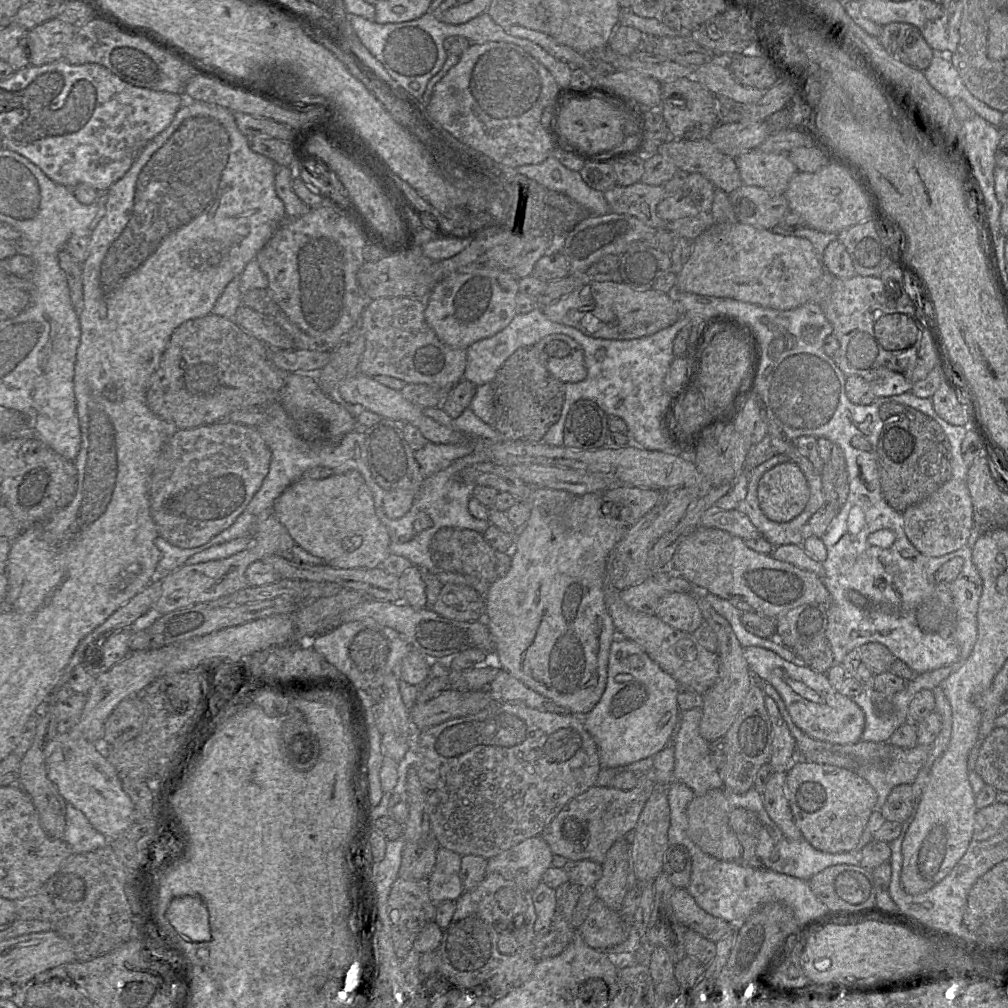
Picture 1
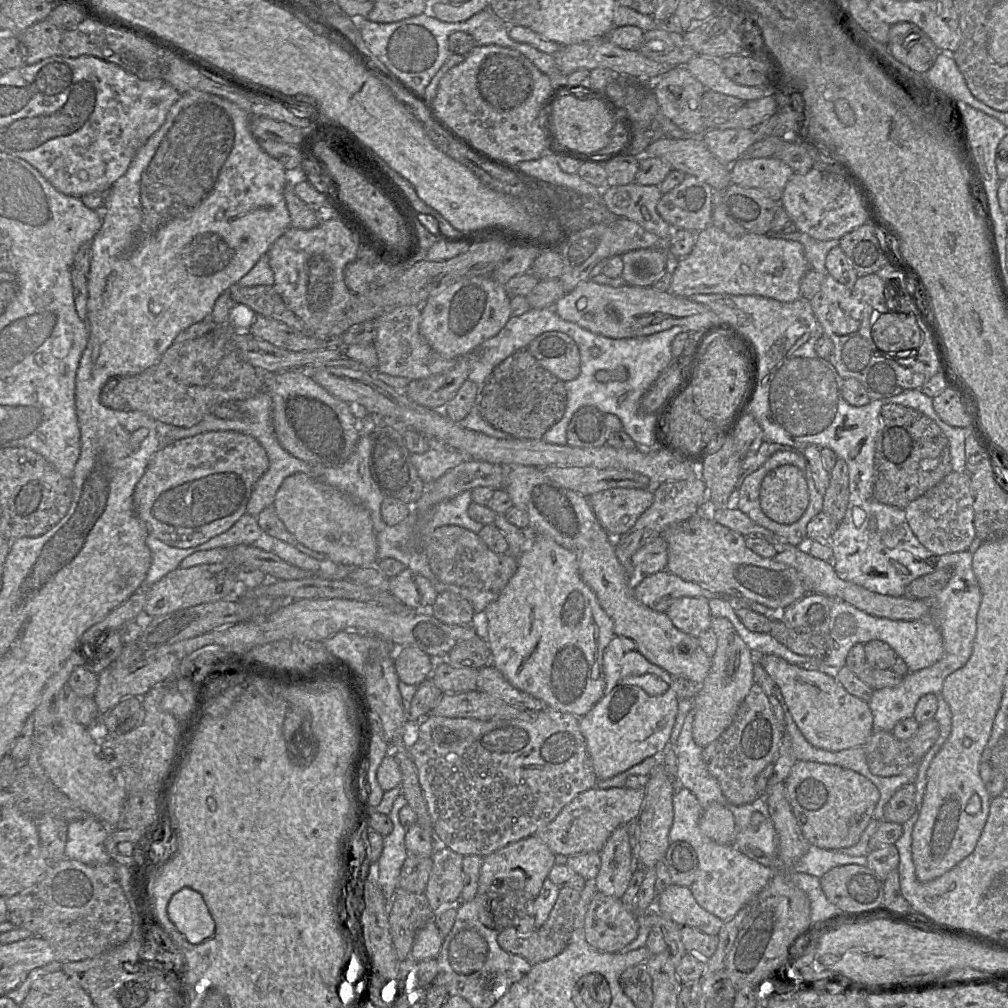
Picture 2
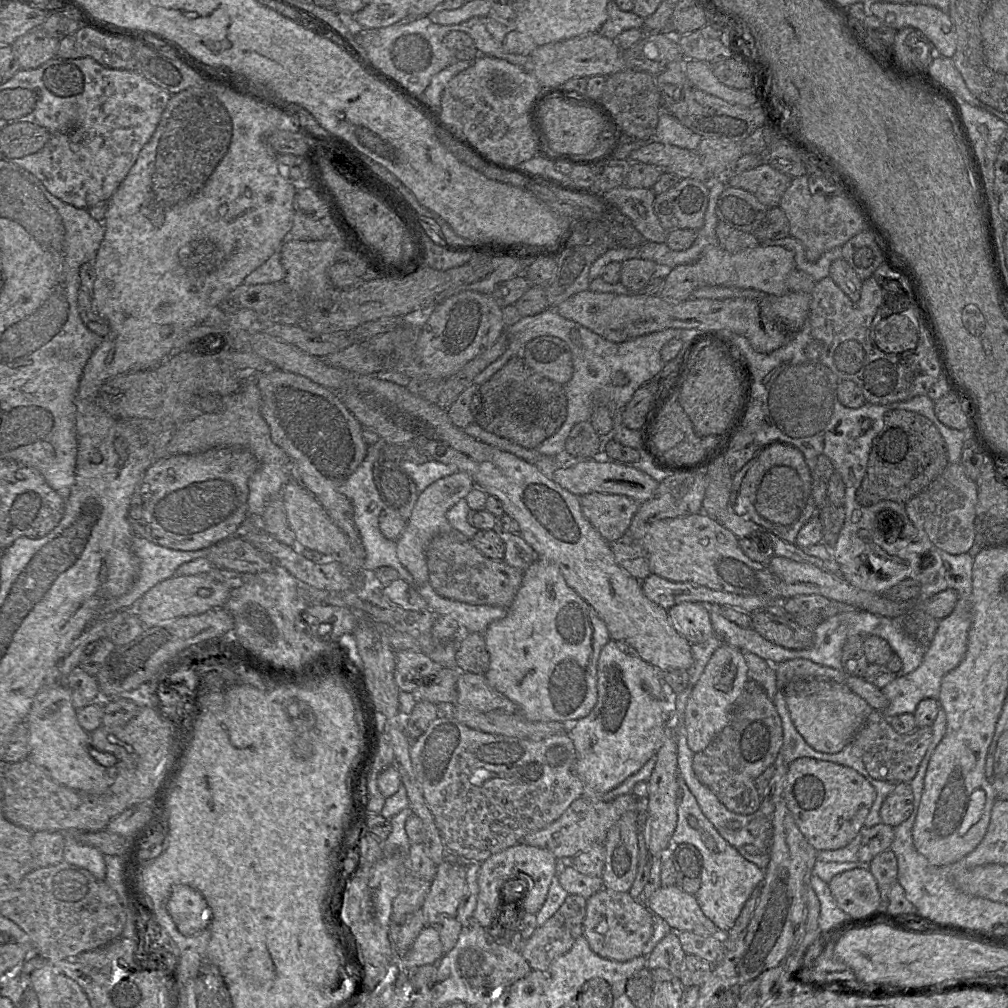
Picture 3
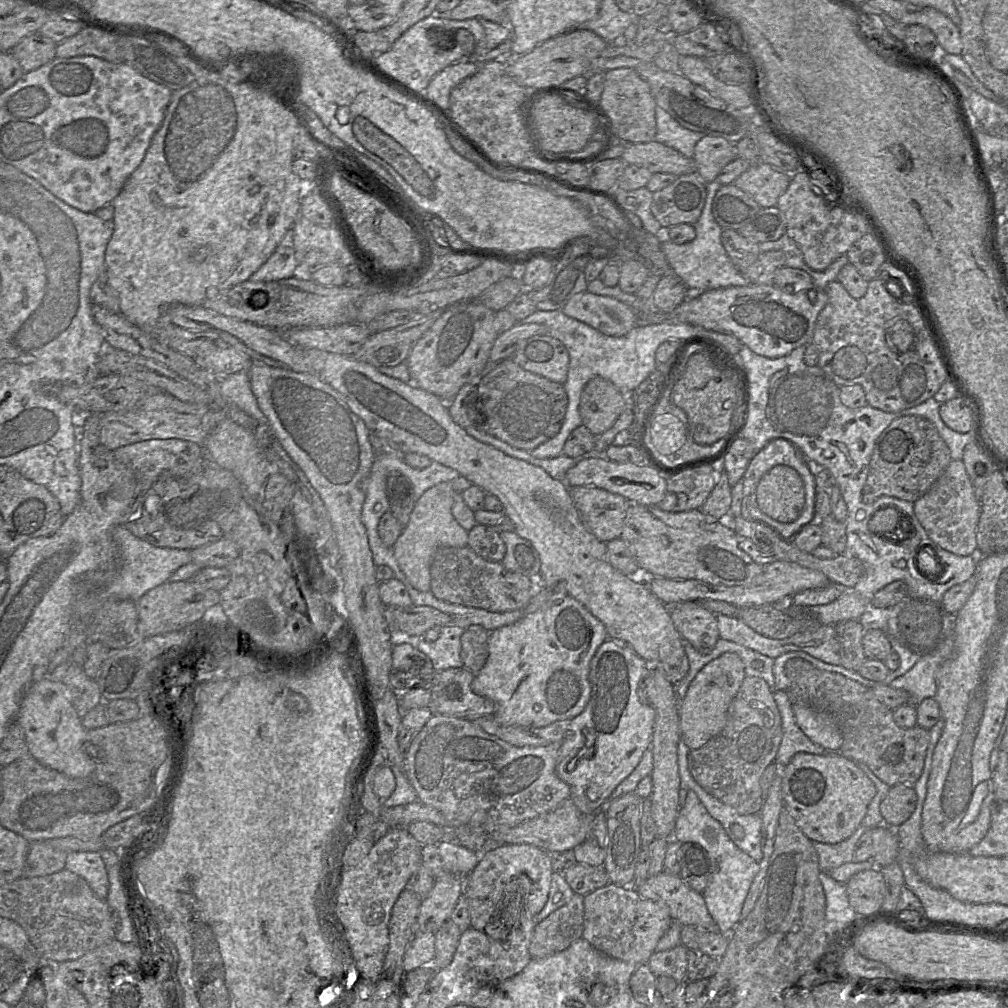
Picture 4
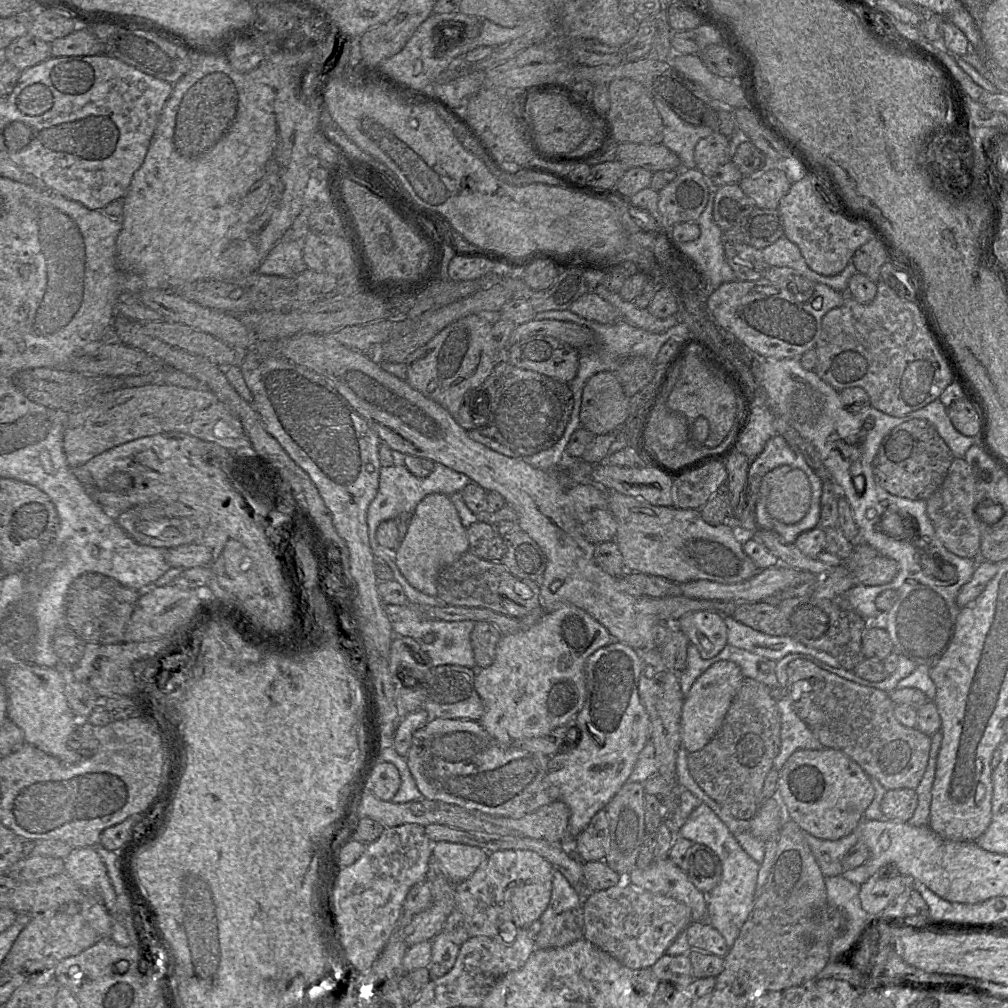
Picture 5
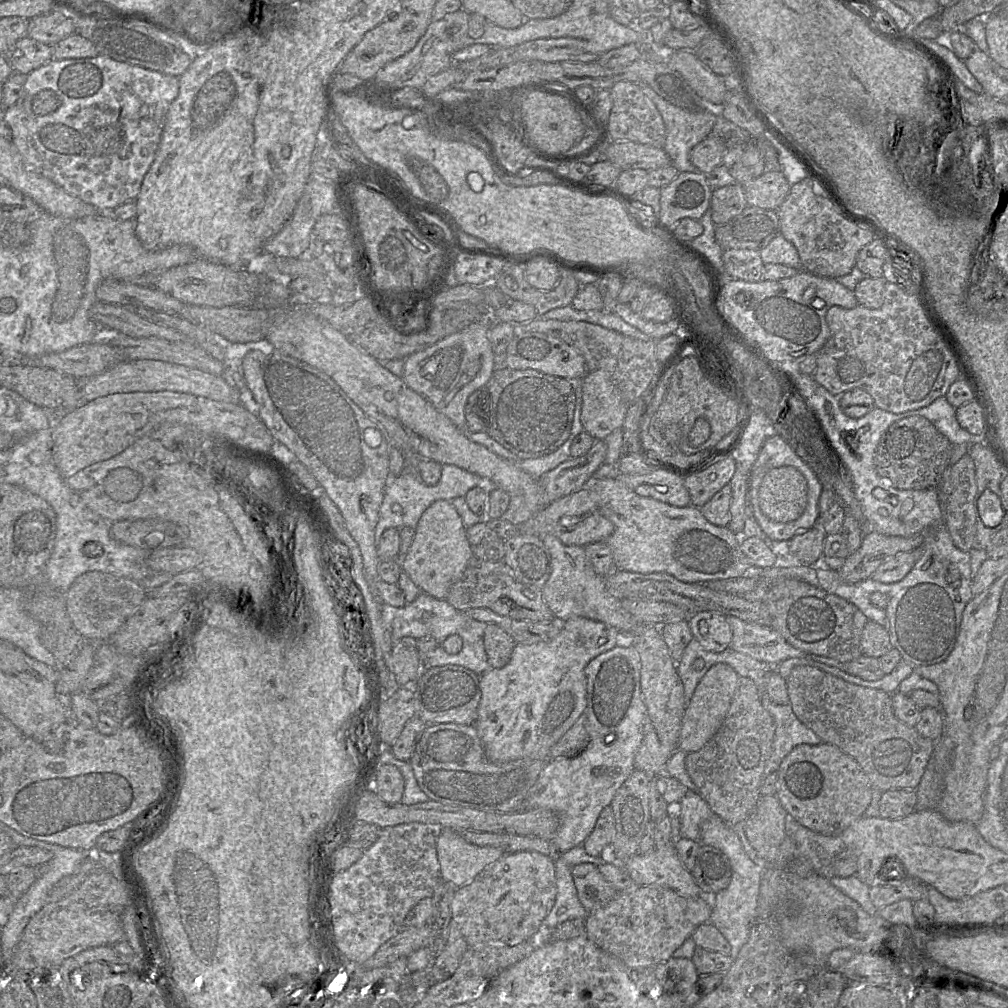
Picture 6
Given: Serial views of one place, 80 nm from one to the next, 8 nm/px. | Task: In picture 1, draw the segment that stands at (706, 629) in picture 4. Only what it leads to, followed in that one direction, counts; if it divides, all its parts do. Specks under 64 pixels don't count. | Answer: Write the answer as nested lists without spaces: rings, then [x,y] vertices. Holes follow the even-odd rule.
[[[668,593],[660,600],[655,615],[671,627],[688,633],[694,633],[704,621],[692,593]]]

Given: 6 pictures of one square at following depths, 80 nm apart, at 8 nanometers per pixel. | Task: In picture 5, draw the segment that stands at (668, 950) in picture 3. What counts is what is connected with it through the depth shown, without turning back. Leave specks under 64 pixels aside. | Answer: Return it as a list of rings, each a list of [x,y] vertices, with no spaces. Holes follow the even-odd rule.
[[[664,954],[652,967],[651,970],[660,981],[673,984],[675,987],[687,989],[695,980],[689,956],[670,956]]]

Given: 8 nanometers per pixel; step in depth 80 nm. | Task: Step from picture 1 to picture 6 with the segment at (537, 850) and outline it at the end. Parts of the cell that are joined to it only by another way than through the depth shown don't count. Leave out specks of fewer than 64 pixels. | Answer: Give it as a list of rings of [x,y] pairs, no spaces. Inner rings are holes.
[[[536,851],[505,853],[485,866],[470,884],[454,890],[451,920],[458,924],[469,947],[488,944],[514,946],[535,940],[544,918],[555,903],[556,894],[555,860]]]

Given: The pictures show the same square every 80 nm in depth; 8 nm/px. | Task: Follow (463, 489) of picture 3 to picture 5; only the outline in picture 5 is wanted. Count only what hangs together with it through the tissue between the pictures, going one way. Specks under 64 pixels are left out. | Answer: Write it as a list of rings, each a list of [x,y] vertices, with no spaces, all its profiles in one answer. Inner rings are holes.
[[[431,493],[416,506],[407,533],[395,550],[395,561],[400,572],[415,589],[436,596],[436,581],[441,568],[468,550],[467,529],[462,525],[450,496]]]

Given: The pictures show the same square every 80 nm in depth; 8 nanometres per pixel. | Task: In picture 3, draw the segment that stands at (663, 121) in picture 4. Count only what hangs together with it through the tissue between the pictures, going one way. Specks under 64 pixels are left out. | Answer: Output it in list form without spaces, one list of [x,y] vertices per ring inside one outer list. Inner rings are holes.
[[[661,111],[652,141],[697,150],[702,137],[683,126],[673,115]]]

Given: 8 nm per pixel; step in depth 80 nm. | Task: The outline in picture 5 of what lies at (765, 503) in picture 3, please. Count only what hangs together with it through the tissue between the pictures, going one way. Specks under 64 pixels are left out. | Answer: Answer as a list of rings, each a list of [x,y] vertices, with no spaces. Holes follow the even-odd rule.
[[[789,465],[768,472],[760,484],[760,497],[772,519],[795,524],[805,517],[811,502],[811,487],[806,474]]]

